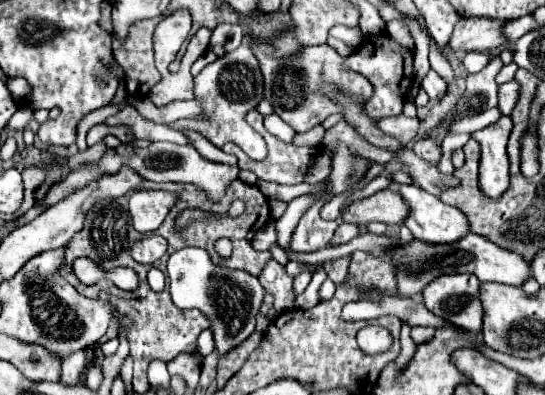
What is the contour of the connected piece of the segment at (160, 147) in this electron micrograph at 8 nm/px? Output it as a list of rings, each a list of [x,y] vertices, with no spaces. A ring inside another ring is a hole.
[[[152,142],[146,148],[138,148],[134,144],[120,144],[118,148],[110,148],[102,156],[100,162],[86,162],[86,164],[78,166],[76,170],[72,170],[66,176],[64,184],[54,186],[50,190],[50,196],[46,200],[48,206],[52,206],[54,202],[58,202],[60,198],[66,198],[66,194],[72,194],[80,186],[86,186],[86,182],[92,182],[100,174],[114,174],[122,166],[130,166],[142,178],[152,180],[152,182],[182,182],[182,184],[194,184],[194,186],[206,190],[206,194],[210,194],[210,198],[214,198],[214,200],[222,198],[222,190],[226,190],[226,186],[232,180],[236,180],[236,176],[238,176],[238,166],[226,166],[226,164],[210,162],[210,160],[202,158],[192,146],[180,146],[180,144],[172,144],[172,142]]]

